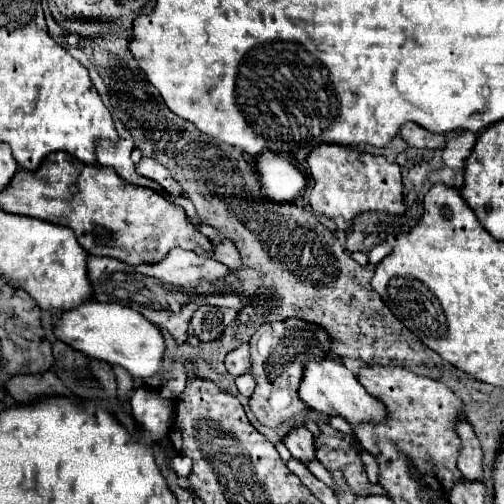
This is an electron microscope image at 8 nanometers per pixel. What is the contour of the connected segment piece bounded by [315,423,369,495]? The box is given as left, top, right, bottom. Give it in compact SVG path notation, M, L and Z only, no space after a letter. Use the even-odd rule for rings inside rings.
M319 423L319 427L321 427L321 437L315 441L317 461L329 471L341 469L351 489L363 495L363 489L369 487L369 479L357 455L357 441L349 435L339 433L329 423Z

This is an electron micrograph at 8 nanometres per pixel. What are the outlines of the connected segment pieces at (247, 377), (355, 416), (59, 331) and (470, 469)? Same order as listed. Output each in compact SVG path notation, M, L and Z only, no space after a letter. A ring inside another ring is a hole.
M245 373L245 375L237 377L235 383L237 383L237 389L241 391L241 395L245 395L245 397L249 397L255 389L255 377L251 373Z
M321 359L307 363L299 387L299 397L311 409L319 411L323 417L343 417L349 425L363 425L363 423L379 425L387 421L387 409L379 403L379 399L369 395L365 387L359 383L359 379L343 363L335 359Z
M83 303L67 313L61 315L59 321L55 321L55 335L75 347L77 351L107 361L111 365L121 365L131 373L135 379L147 379L153 377L165 357L165 337L149 319L143 319L139 311L131 307L123 307L119 303Z
M461 421L457 431L463 441L463 449L461 449L457 467L461 469L463 479L481 481L483 479L483 449L479 447L479 439L477 439L475 431L471 431L469 423Z

